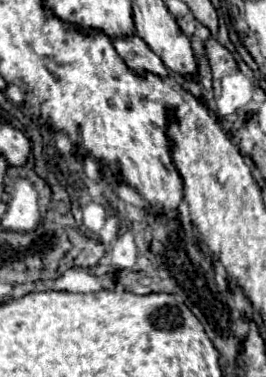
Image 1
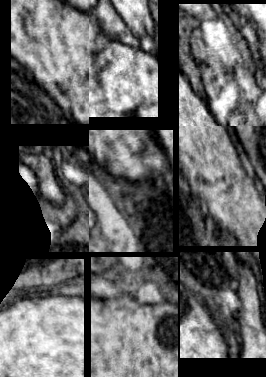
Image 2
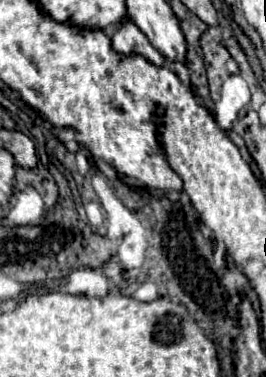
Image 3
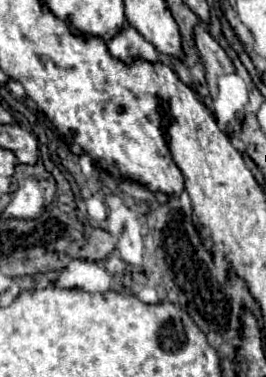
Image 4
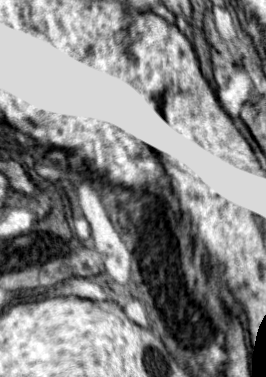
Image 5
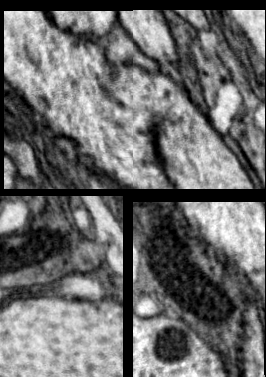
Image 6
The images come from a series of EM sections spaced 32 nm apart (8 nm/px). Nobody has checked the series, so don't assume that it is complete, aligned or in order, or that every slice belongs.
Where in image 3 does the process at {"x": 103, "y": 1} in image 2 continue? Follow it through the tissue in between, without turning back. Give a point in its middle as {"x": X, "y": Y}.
{"x": 128, "y": 40}

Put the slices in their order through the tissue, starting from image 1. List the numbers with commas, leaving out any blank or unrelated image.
1, 4, 3, 6, 5, 2

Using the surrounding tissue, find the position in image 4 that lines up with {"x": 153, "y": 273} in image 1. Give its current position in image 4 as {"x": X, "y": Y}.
{"x": 157, "y": 275}

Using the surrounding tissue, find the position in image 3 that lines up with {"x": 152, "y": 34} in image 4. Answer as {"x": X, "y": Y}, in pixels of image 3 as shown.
{"x": 158, "y": 42}

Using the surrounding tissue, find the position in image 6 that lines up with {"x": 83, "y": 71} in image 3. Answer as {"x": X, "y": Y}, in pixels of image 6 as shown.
{"x": 79, "y": 84}

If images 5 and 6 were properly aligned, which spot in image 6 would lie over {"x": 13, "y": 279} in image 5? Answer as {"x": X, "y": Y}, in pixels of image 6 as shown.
{"x": 9, "y": 278}

